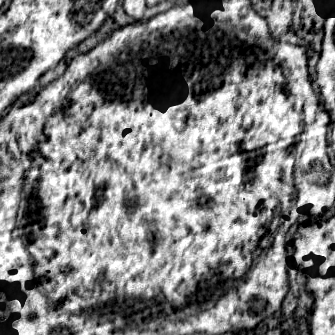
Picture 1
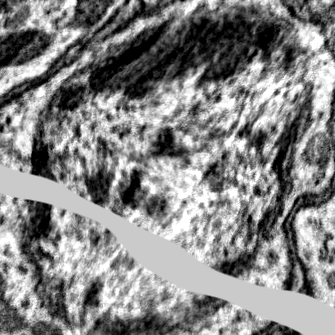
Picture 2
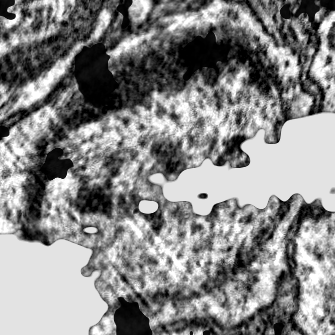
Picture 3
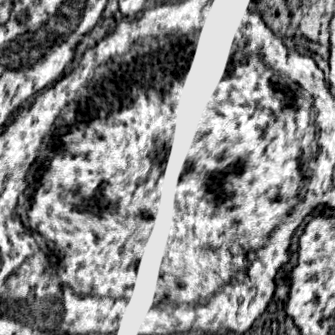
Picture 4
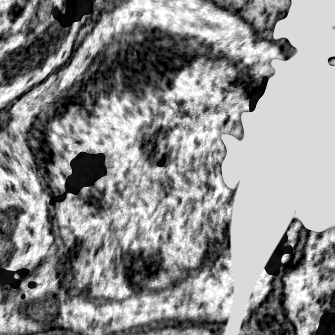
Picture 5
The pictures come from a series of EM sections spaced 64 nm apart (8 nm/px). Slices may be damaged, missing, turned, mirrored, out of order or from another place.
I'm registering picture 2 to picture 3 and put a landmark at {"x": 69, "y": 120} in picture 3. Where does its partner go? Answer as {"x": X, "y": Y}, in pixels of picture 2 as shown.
{"x": 69, "y": 98}

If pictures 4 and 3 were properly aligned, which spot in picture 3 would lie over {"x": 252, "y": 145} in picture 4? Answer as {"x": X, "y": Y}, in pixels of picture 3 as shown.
{"x": 230, "y": 143}

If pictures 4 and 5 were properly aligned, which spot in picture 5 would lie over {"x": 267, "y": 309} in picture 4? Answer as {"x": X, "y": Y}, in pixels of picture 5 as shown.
{"x": 266, "y": 312}

